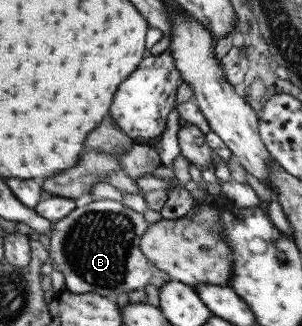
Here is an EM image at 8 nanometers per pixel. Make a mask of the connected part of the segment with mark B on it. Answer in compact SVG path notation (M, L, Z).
M92 200L84 207L75 207L67 217L50 225L48 263L52 271L62 273L64 289L75 294L94 292L116 297L146 285L160 288L171 280L170 276L148 262L138 248L140 237L148 227L142 214L123 207L116 200Z

